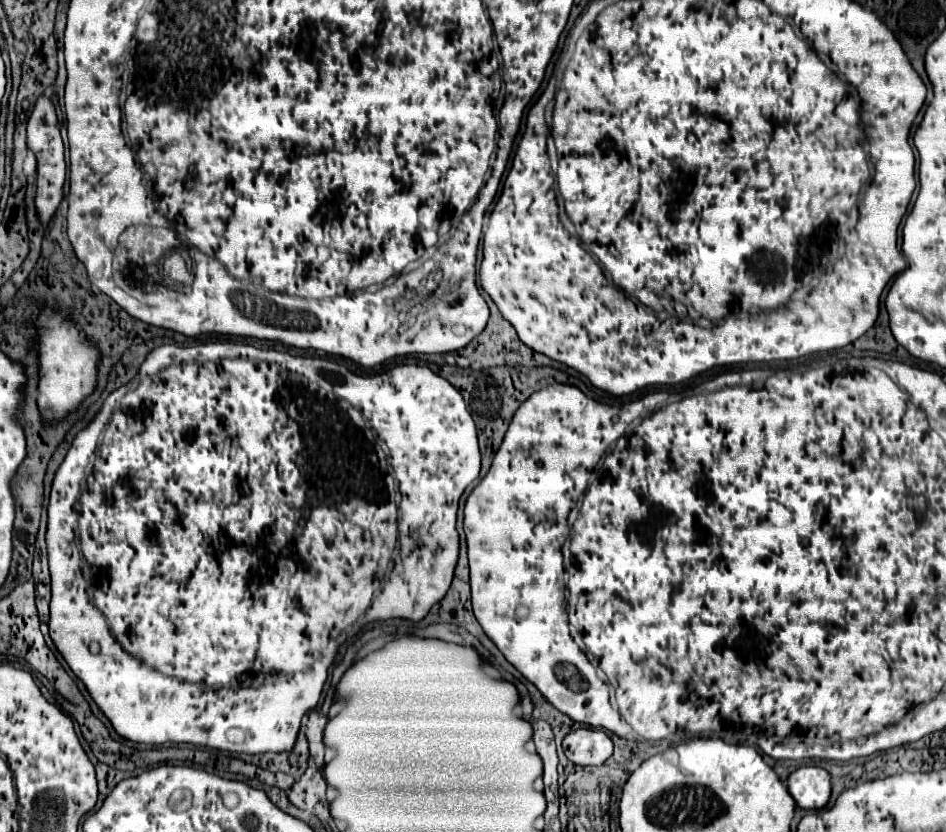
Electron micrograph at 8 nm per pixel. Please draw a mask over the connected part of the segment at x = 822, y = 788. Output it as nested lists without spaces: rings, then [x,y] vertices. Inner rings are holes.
[[[799,767],[787,779],[787,789],[801,809],[823,809],[831,797],[831,775],[821,767]]]

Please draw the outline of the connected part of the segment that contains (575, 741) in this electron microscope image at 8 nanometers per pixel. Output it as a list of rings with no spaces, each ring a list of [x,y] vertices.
[[[577,729],[563,739],[563,751],[575,765],[603,765],[613,753],[613,741],[601,729]]]

